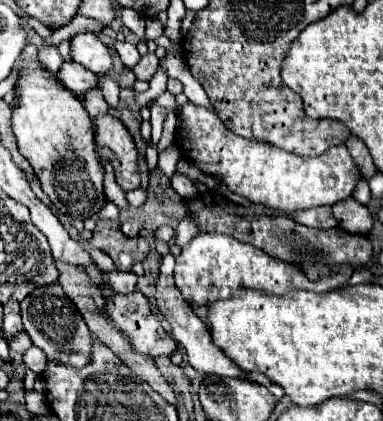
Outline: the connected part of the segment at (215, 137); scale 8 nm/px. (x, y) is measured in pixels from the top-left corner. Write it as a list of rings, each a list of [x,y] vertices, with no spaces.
[[[186,103],[178,109],[176,145],[200,171],[224,179],[232,193],[280,211],[298,213],[320,205],[334,205],[350,197],[362,179],[346,145],[330,147],[320,157],[300,157],[264,141],[242,139],[226,129],[216,113],[194,103]]]

